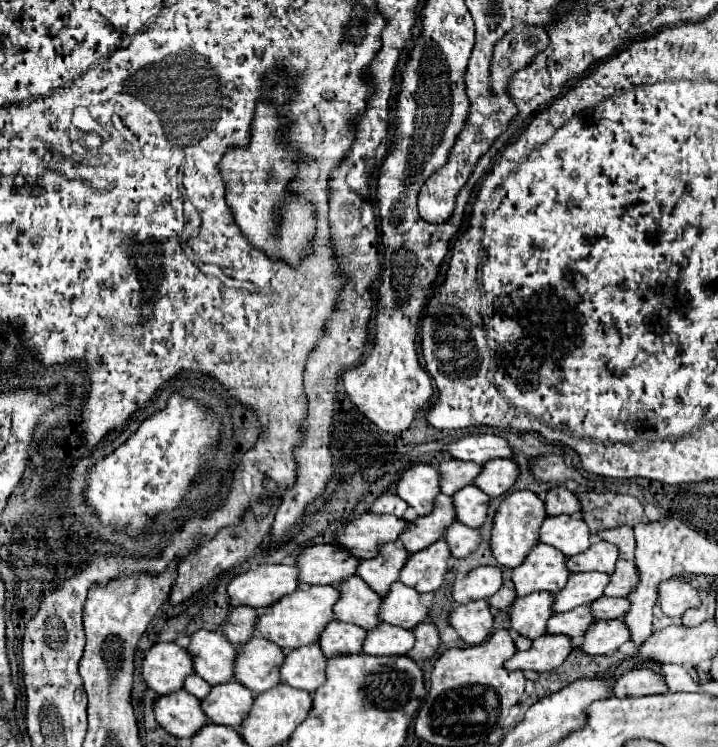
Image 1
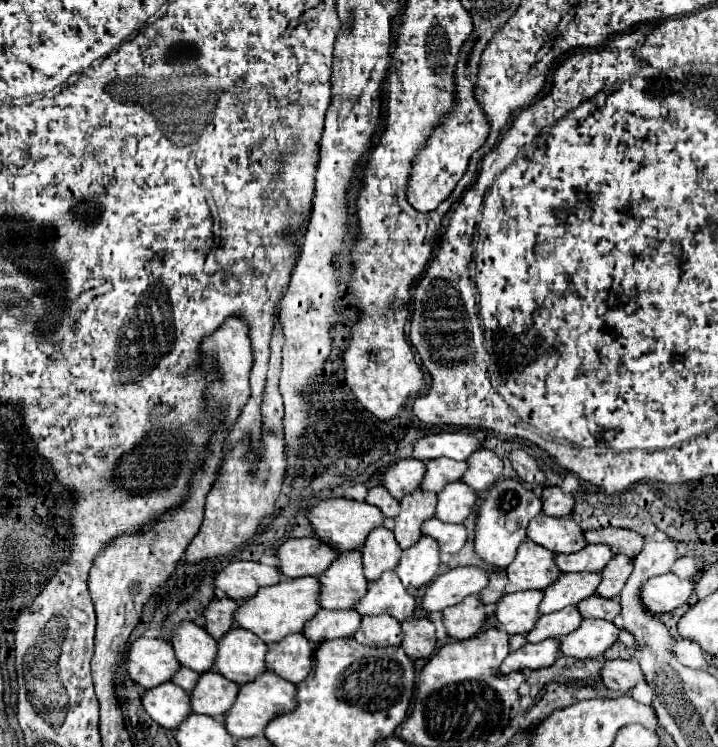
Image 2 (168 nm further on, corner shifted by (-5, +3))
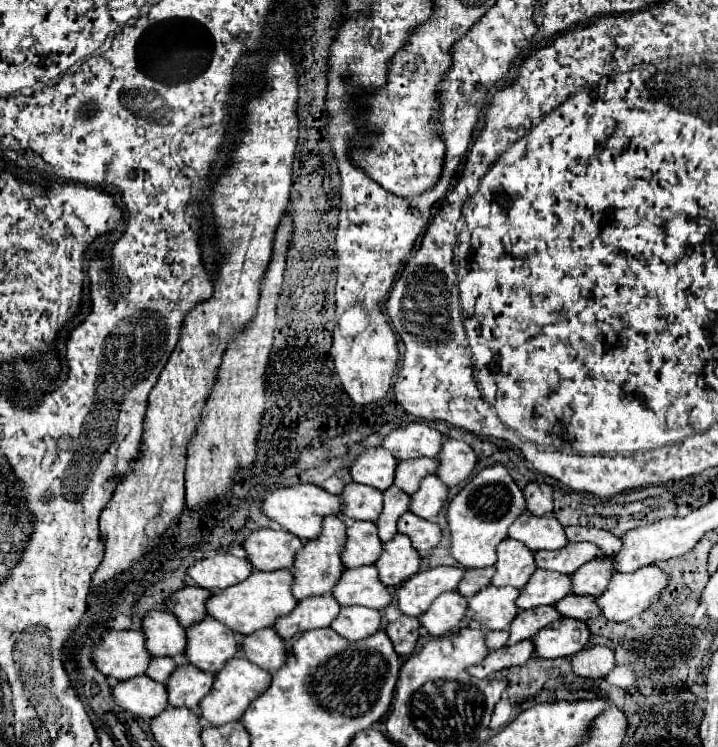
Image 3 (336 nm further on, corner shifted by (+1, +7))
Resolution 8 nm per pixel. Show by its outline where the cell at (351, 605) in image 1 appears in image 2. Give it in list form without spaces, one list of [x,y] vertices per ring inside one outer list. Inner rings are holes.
[[[339,552],[331,566],[319,576],[319,606],[331,610],[353,608],[355,600],[367,592],[367,578],[363,576],[361,552]]]

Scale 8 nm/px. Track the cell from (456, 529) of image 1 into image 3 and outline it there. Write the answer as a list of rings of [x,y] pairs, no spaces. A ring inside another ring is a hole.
[[[405,512],[399,522],[397,522],[397,530],[401,534],[407,534],[413,542],[413,546],[421,552],[425,550],[431,550],[435,548],[441,538],[443,538],[443,532],[439,528],[437,522],[429,522],[429,520],[423,520],[419,516],[413,516],[411,512]]]

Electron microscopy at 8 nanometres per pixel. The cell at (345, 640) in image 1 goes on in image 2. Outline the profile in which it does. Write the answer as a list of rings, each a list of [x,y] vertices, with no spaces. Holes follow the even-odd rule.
[[[325,610],[319,612],[309,620],[303,628],[307,640],[321,644],[323,640],[333,640],[339,636],[353,636],[355,628],[359,628],[361,616],[355,610]]]

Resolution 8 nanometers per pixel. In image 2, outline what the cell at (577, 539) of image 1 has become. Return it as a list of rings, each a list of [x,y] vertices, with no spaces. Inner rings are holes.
[[[543,512],[529,522],[527,538],[555,554],[579,552],[587,544],[583,540],[583,530],[571,520],[571,516],[551,518]]]

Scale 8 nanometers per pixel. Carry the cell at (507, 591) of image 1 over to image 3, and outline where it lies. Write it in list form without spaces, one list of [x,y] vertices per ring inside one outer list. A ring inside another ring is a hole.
[[[489,566],[489,568],[473,568],[473,570],[467,570],[461,584],[457,586],[457,590],[461,592],[461,596],[465,598],[471,598],[475,596],[477,592],[481,592],[481,588],[487,588],[491,578],[493,578],[493,572],[495,572],[495,566]]]

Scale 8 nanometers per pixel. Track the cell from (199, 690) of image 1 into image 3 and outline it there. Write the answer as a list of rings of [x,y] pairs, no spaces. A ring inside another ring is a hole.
[[[151,658],[151,664],[149,664],[149,670],[147,670],[147,676],[151,676],[153,680],[161,682],[161,684],[167,684],[167,678],[175,672],[177,664],[173,662],[173,658]]]

